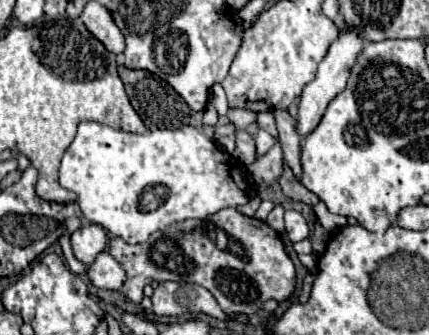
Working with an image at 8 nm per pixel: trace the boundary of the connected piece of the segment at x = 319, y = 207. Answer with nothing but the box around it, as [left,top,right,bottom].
[312,201,346,233]

